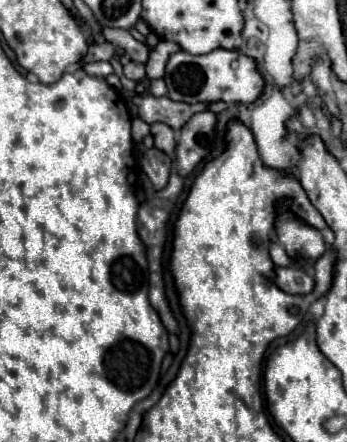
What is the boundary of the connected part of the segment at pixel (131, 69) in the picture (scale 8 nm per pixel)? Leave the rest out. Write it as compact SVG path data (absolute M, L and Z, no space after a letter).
M125 61L125 65L123 65L123 73L125 73L127 79L143 81L143 79L145 79L145 65L135 63L135 61Z

